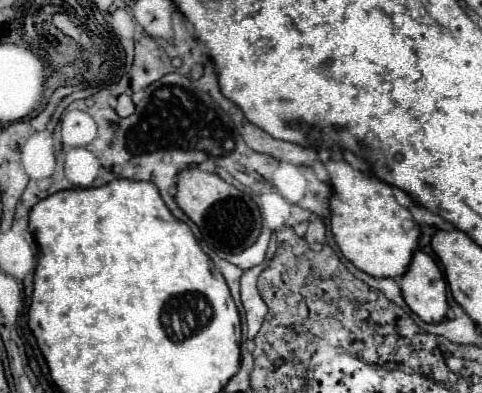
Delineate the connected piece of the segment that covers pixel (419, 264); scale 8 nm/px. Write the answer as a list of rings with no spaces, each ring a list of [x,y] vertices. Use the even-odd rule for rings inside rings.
[[[416,252],[408,272],[400,278],[406,304],[424,322],[444,322],[448,316],[448,284],[436,260],[424,252]]]

